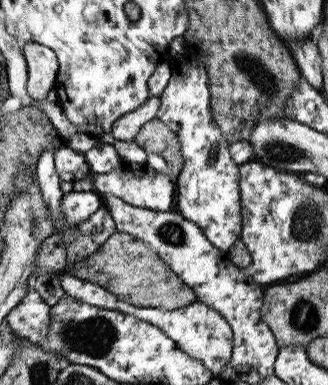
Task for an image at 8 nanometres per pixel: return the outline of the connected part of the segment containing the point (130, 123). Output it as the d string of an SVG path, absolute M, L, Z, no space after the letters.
M149 98L149 102L139 108L137 112L129 112L129 116L121 116L121 120L115 122L113 126L113 138L121 140L121 142L129 142L135 140L135 134L149 122L149 120L157 120L157 112L159 112L161 100L159 98Z

